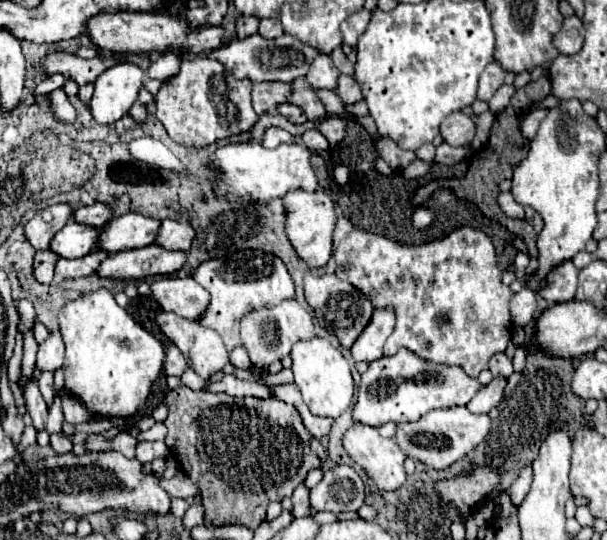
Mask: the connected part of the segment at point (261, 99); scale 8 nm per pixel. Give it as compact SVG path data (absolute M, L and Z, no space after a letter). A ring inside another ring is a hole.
M254 83L252 105L258 115L266 113L270 107L282 105L292 95L292 83Z

